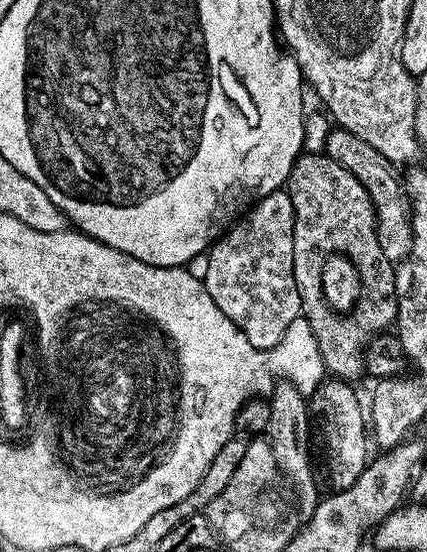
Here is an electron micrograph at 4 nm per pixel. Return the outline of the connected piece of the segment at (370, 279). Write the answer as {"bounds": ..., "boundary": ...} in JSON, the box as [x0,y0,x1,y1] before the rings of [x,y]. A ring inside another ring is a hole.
{"bounds":[285,151,397,382],"boundary":[[[304,151],[299,155],[287,179],[285,191],[289,208],[293,210],[293,220],[355,222],[357,232],[365,238],[365,244],[359,242],[359,264],[356,266],[360,274],[360,296],[350,312],[335,312],[328,304],[311,306],[309,278],[298,281],[307,284],[297,284],[297,288],[301,288],[299,311],[309,326],[313,326],[313,338],[317,338],[324,369],[336,380],[355,382],[359,375],[364,375],[368,344],[376,336],[384,335],[397,318],[396,265],[391,264],[385,254],[381,254],[381,242],[377,242],[375,207],[365,186],[361,186],[361,182],[357,182],[357,178],[353,178],[345,166],[333,162],[325,154]]]}

